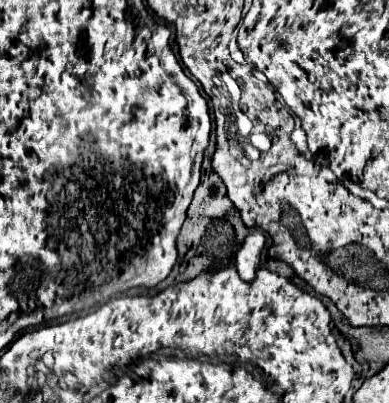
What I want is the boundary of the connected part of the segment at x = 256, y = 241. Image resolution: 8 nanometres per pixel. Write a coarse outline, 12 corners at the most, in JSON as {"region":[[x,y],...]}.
{"region":[[250,234],[236,254],[242,280],[252,282],[260,268],[266,238]]}

